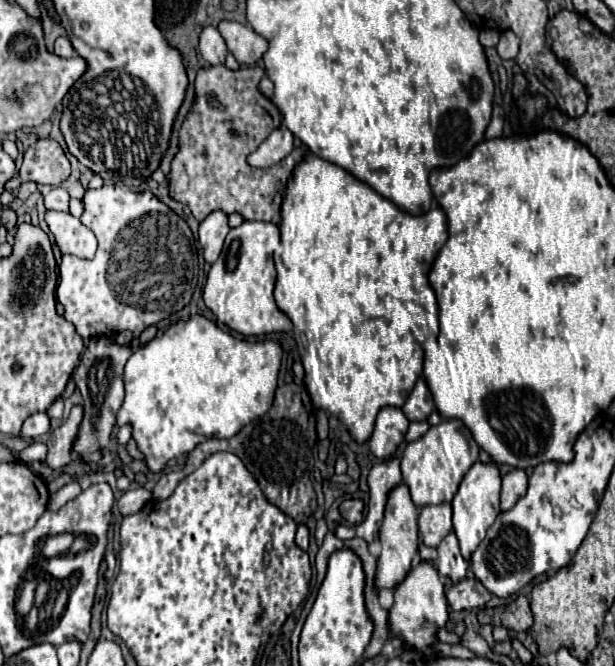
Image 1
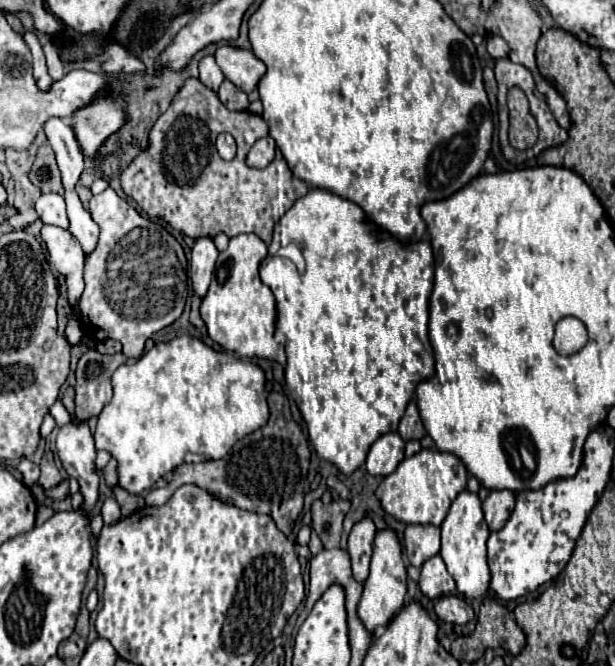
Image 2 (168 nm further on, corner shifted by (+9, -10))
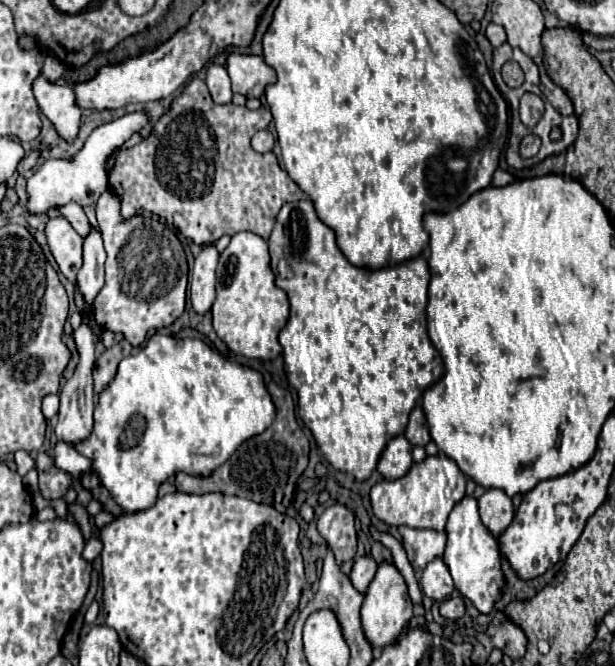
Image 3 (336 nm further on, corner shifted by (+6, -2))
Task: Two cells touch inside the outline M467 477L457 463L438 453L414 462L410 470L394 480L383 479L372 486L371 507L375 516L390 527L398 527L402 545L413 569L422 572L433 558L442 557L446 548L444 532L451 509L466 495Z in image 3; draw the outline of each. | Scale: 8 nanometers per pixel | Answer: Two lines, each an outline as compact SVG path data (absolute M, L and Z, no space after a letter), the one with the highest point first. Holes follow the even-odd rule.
M438 453L414 462L410 470L394 480L383 479L372 486L371 507L375 516L390 527L431 528L444 531L451 509L466 495L467 477L457 463Z
M398 527L402 545L413 569L422 572L433 558L442 557L446 548L447 534L431 528Z

